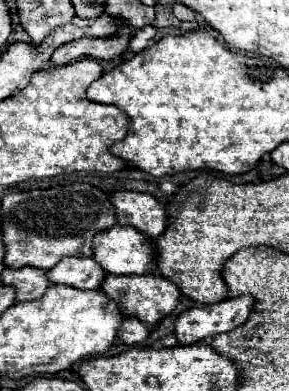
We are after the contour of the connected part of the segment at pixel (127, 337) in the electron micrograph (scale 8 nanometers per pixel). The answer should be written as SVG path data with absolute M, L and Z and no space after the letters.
M125 318L121 328L117 330L117 338L123 342L123 344L141 344L145 338L149 336L149 330L147 326L137 320L137 318Z

